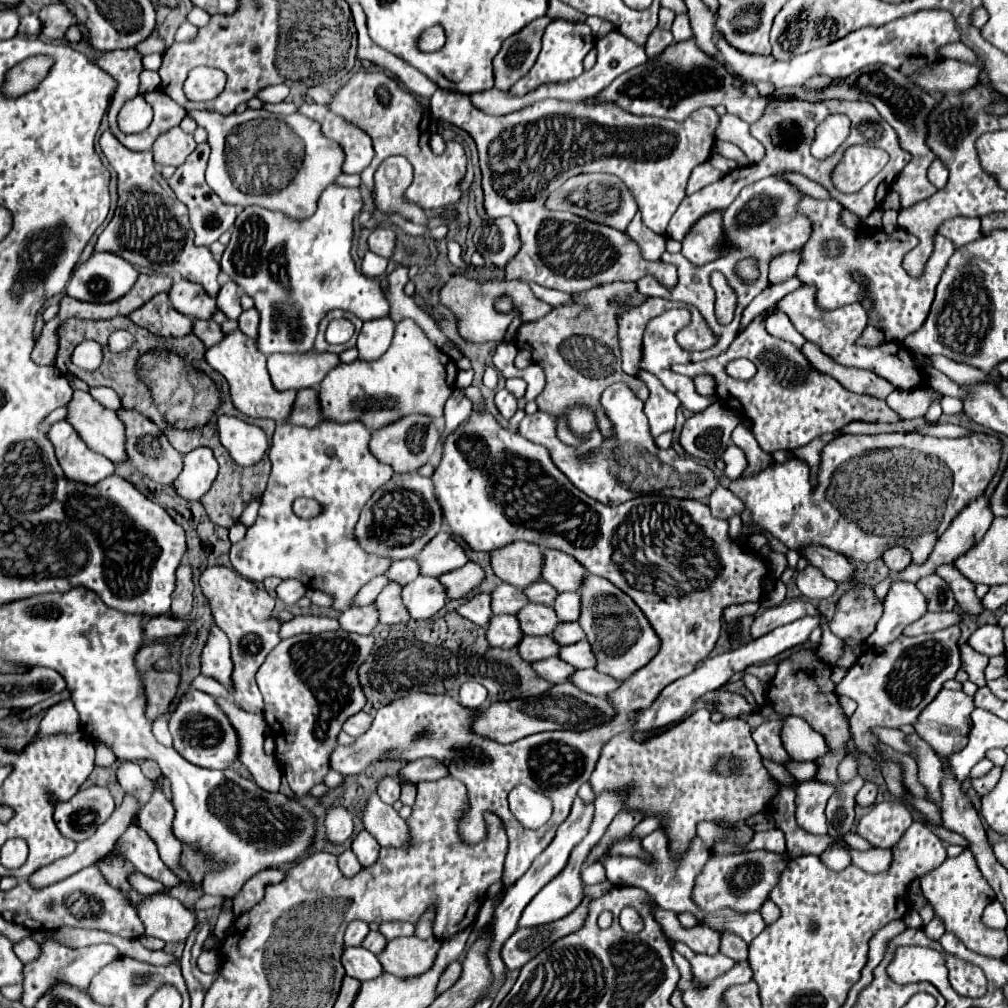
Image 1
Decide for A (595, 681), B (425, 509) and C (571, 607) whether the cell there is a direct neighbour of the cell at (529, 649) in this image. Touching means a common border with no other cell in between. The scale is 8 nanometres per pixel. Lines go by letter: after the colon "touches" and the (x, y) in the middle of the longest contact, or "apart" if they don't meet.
A: apart
B: apart
C: apart

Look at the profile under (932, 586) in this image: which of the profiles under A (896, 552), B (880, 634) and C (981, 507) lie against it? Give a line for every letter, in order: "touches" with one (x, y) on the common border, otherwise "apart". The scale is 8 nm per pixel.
A: apart
B: touches (922, 595)
C: touches (924, 576)

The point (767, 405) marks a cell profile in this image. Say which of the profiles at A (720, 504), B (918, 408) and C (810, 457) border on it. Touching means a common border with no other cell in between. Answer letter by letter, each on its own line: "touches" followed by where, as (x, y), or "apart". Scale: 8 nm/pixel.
A: apart
B: touches (892, 409)
C: touches (814, 438)

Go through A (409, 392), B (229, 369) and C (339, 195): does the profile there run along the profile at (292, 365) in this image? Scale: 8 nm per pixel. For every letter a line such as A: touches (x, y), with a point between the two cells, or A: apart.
A: touches (326, 375)
B: touches (272, 382)
C: touches (289, 353)

